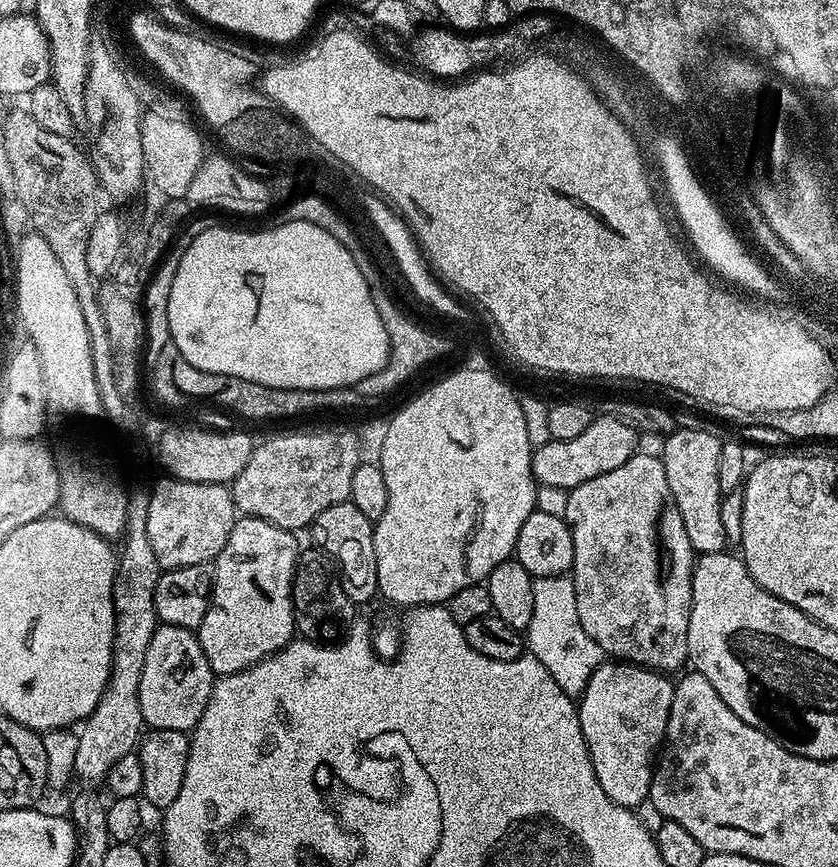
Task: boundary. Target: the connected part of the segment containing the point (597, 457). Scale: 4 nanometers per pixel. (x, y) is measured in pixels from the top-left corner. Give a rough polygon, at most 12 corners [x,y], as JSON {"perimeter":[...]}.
{"perimeter":[[600,414],[532,453],[537,485],[571,490],[637,455],[638,432]]}

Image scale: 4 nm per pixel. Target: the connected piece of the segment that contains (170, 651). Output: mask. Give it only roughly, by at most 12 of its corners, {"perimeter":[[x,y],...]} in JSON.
{"perimeter":[[160,624],[138,702],[152,730],[191,733],[214,673],[191,628]]}

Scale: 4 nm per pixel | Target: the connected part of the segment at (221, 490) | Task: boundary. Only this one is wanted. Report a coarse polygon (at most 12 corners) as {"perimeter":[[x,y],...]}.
{"perimeter":[[164,478],[146,534],[161,569],[215,561],[231,487]]}

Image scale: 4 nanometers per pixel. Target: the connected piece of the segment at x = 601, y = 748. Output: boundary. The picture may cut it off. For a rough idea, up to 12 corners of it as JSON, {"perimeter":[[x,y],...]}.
{"perimeter":[[602,662],[578,697],[598,786],[648,799],[673,681]]}

